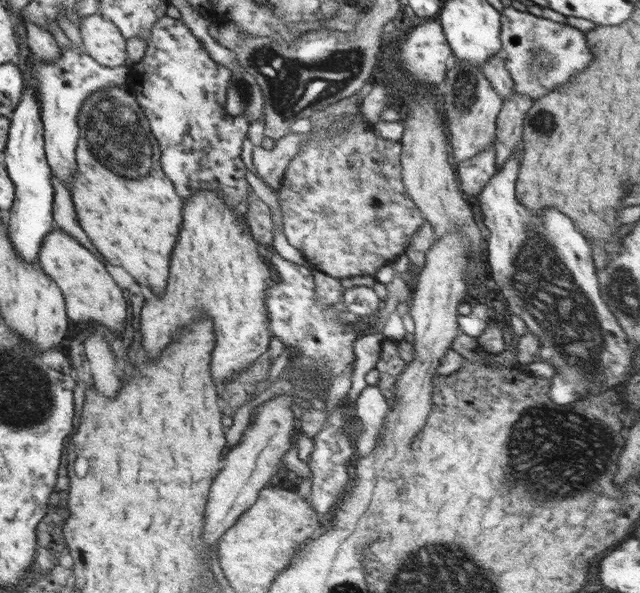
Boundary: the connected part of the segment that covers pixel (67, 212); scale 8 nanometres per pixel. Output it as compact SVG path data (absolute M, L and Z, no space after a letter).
M52 172L51 181L54 187L54 224L64 232L70 233L77 241L80 241L82 246L90 249L104 263L105 258L95 249L95 246L90 242L78 222L70 190L61 183L61 180L56 175L52 175Z

